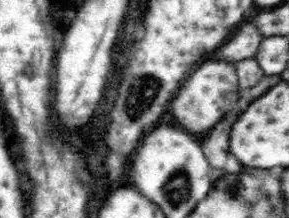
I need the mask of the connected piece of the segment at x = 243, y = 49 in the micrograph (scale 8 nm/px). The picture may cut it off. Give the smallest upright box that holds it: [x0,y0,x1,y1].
[216,24,264,63]

